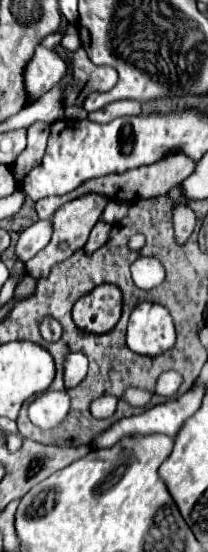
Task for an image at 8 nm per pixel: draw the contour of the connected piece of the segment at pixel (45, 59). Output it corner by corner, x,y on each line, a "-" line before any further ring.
39,45
23,69
27,101
37,101
55,83
59,83
65,73
67,65
61,61
61,57
57,57
57,53
51,53
51,49

